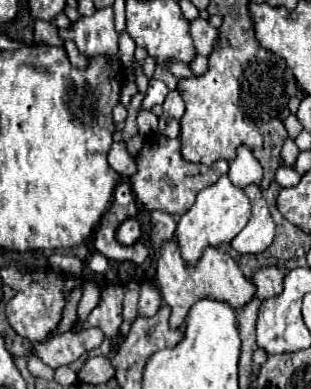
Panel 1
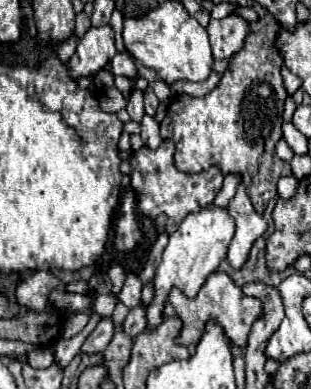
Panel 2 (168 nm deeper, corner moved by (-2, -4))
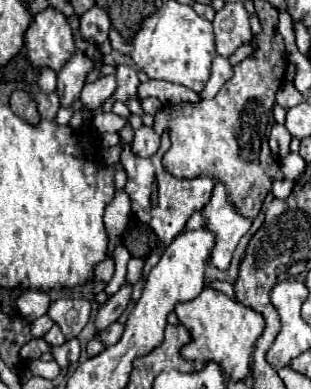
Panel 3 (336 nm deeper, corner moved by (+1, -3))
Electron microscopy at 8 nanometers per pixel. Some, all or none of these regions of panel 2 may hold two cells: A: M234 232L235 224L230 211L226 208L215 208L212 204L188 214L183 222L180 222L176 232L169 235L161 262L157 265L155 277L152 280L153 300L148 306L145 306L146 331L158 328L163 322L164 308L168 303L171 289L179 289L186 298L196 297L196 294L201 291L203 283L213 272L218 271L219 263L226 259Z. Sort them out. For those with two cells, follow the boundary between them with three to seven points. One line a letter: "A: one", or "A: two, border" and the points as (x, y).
A: one

